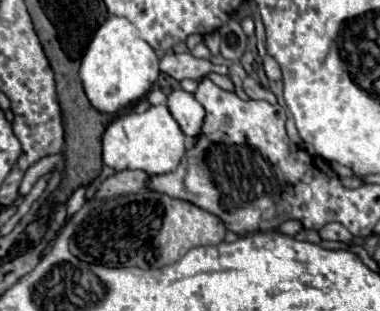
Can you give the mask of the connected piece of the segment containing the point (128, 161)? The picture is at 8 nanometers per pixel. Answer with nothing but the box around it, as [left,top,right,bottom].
[103,105,185,175]

